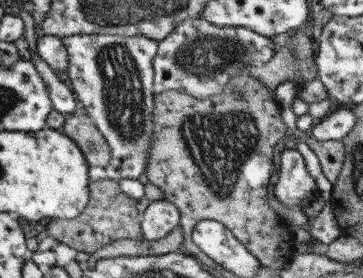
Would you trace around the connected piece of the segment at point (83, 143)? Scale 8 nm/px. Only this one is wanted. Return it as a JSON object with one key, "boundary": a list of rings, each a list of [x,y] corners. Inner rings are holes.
{"boundary":[[[80,111],[68,115],[60,131],[78,145],[78,151],[82,151],[88,167],[108,167],[110,147],[88,115]]]}

